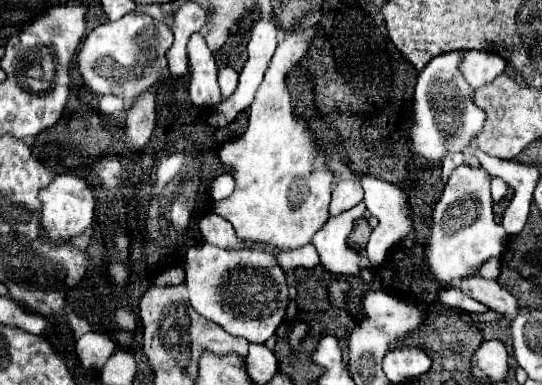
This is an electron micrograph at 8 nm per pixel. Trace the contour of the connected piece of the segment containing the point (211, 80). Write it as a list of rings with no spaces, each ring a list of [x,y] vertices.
[[[194,33],[188,43],[188,59],[190,59],[190,83],[188,83],[188,95],[194,107],[212,107],[216,105],[220,97],[218,87],[218,67],[214,61],[212,51],[206,47],[204,37],[200,33]]]

